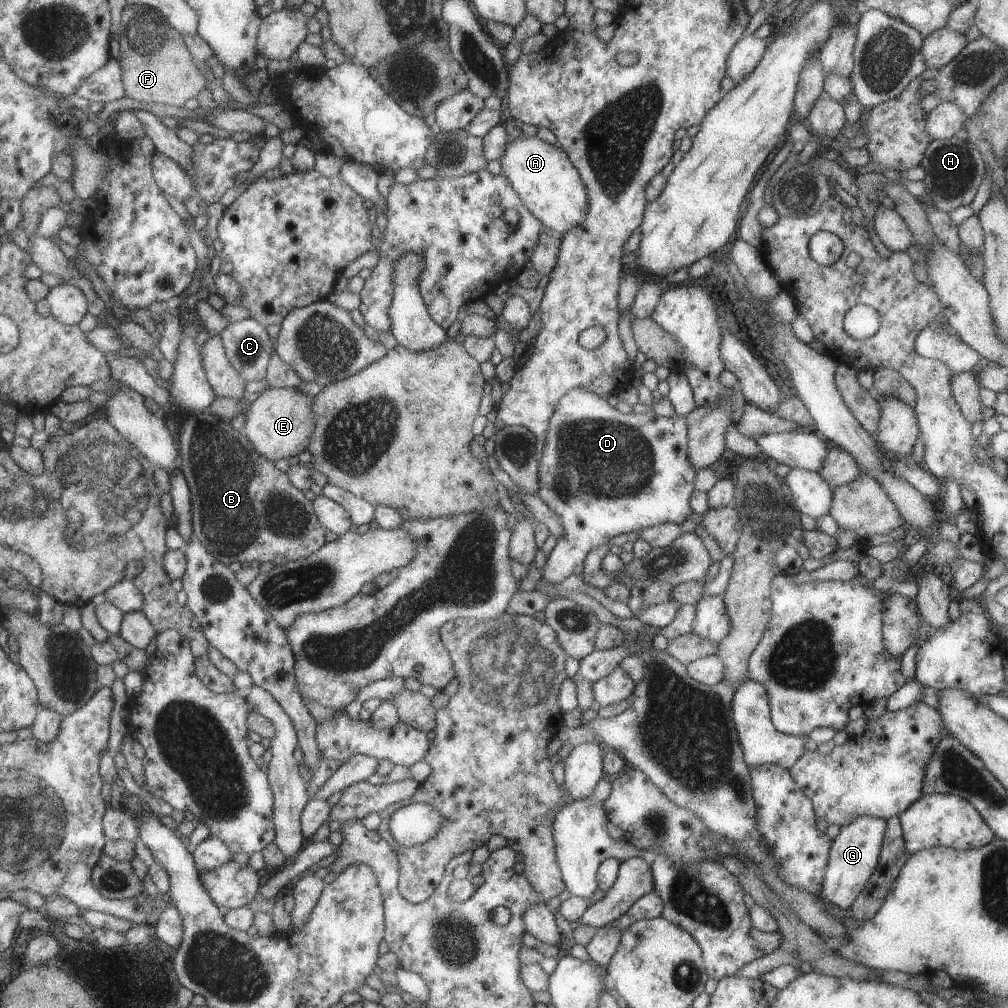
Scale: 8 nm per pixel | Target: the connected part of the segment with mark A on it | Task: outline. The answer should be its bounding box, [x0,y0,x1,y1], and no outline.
[501,135,588,236]

